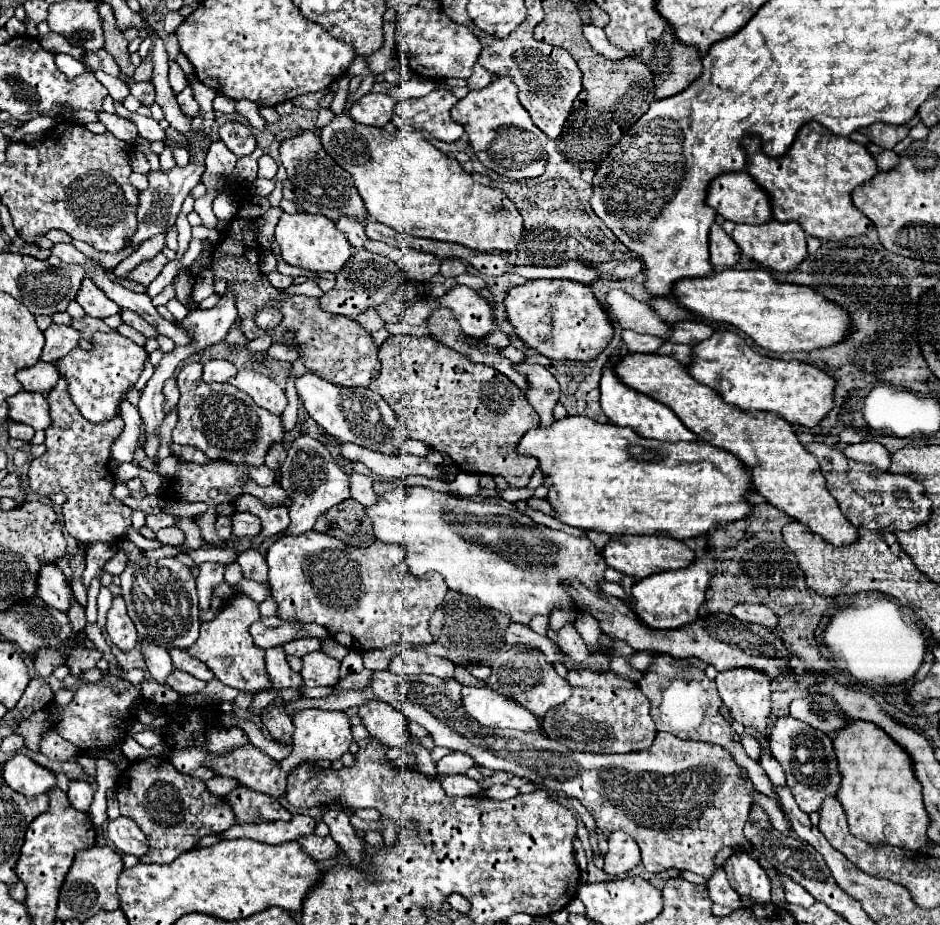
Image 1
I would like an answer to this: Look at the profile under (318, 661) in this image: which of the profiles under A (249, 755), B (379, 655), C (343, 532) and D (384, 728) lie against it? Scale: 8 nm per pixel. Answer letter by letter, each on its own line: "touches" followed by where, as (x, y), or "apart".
A: apart
B: apart
C: apart
D: apart

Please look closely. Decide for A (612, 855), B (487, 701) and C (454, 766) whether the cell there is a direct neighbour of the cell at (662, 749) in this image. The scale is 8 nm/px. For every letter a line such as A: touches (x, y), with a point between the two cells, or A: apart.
A: touches (632, 838)
B: touches (489, 726)
C: touches (465, 753)

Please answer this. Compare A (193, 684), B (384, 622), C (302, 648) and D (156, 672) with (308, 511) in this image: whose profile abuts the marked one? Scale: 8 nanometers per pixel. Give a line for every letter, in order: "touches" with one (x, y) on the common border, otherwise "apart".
A: apart
B: touches (299, 534)
C: apart
D: apart

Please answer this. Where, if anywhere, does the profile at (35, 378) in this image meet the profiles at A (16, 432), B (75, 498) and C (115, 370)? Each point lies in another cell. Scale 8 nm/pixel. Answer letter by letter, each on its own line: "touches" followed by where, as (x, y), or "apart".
A: apart
B: touches (54, 386)
C: touches (57, 370)

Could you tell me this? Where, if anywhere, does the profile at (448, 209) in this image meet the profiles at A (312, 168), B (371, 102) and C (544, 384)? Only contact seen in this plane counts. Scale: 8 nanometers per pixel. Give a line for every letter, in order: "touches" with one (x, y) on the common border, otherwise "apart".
A: touches (348, 172)
B: touches (363, 124)
C: apart

